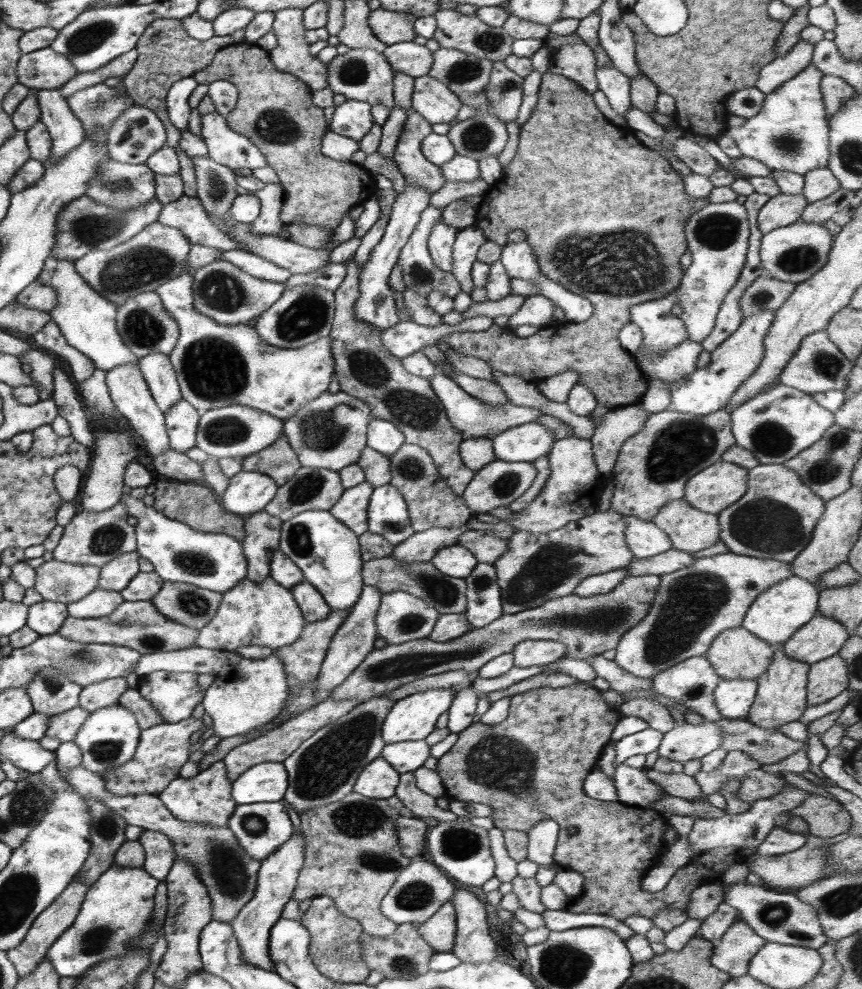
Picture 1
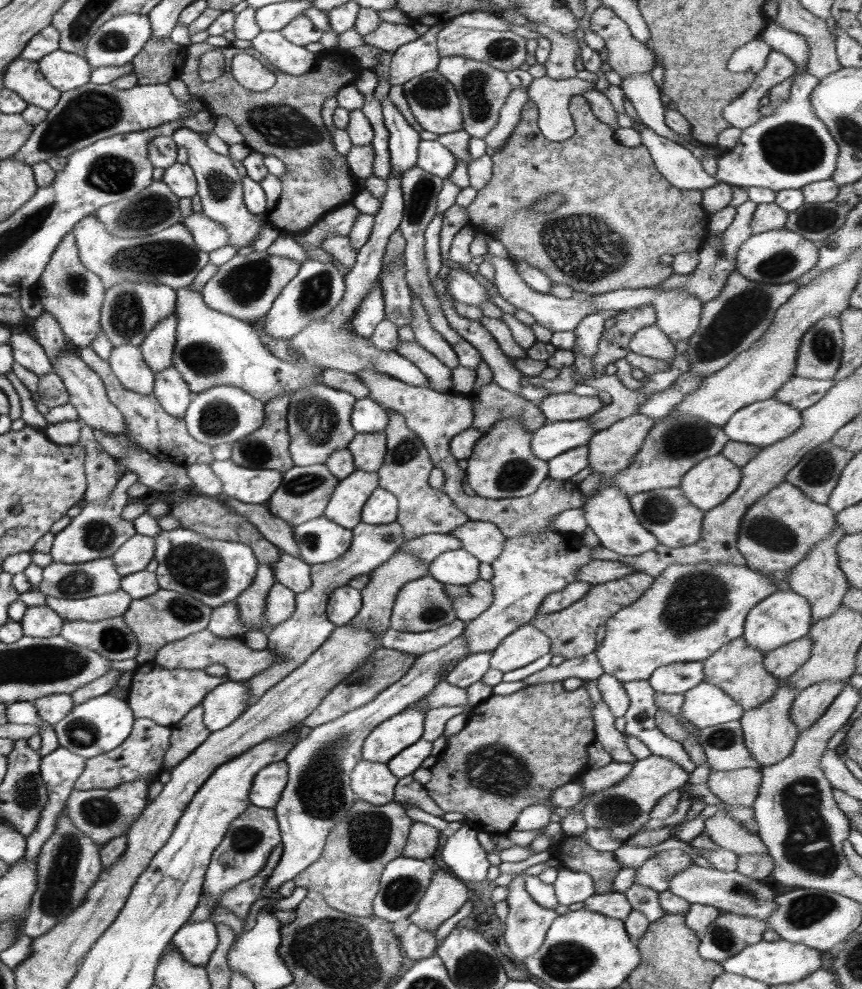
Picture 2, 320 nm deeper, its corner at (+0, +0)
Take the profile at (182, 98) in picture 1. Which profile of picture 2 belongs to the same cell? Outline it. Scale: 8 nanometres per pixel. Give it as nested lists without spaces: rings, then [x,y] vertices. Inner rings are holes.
[[[180,124],[171,137],[178,147],[185,146],[188,149],[188,164],[193,168],[197,180],[197,195],[201,198],[203,213],[226,227],[232,248],[246,251],[268,222],[247,209],[243,201],[242,177],[232,165],[232,159],[228,155],[212,151],[199,133],[188,127],[181,127]]]

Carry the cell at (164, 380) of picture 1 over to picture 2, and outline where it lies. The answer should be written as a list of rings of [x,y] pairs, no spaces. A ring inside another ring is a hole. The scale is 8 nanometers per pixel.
[[[176,311],[168,318],[164,320],[160,320],[150,332],[148,332],[148,336],[142,341],[142,344],[139,346],[143,359],[146,361],[146,364],[150,367],[150,370],[154,374],[162,372],[166,370],[168,365],[173,364],[173,352],[174,345],[176,344],[176,327],[178,327],[178,320],[176,320]]]

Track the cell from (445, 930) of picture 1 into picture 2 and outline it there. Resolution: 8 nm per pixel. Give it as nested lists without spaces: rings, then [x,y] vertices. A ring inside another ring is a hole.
[[[439,868],[434,870],[430,886],[428,886],[424,896],[417,904],[416,910],[408,917],[422,930],[436,931],[445,920],[448,920],[450,916],[454,916],[468,900],[468,888],[463,881]]]

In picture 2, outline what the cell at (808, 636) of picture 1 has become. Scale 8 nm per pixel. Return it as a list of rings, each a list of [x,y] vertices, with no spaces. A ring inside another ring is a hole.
[[[811,638],[793,640],[784,646],[765,652],[764,668],[777,679],[785,679],[797,671],[809,658],[812,652]]]

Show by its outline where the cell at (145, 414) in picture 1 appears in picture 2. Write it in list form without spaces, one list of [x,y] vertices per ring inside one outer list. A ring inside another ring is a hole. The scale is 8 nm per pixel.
[[[123,344],[114,347],[107,361],[126,390],[146,397],[153,394],[155,374],[143,359],[139,346]]]

